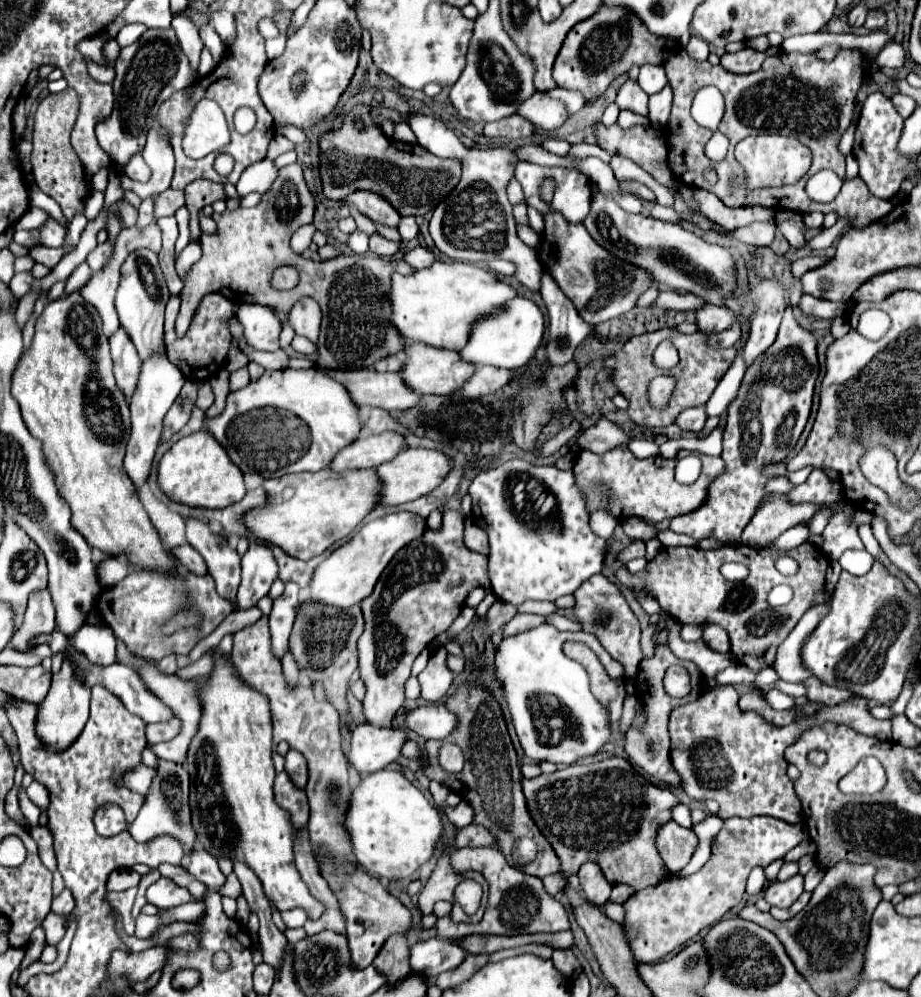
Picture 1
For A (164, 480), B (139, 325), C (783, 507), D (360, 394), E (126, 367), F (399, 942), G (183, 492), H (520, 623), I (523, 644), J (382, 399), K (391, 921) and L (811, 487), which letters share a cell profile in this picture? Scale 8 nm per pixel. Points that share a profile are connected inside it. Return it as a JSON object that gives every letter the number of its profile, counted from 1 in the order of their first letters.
{"A":1,"B":2,"C":3,"D":4,"E":5,"F":6,"G":1,"H":7,"I":8,"J":4,"K":9,"L":10}

